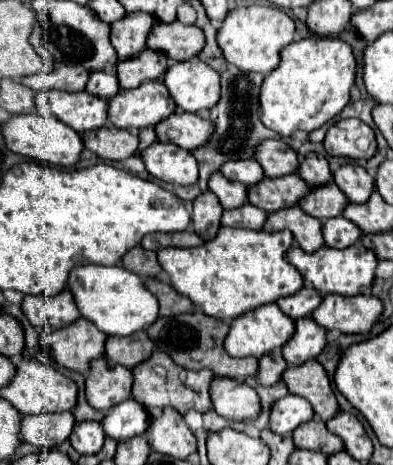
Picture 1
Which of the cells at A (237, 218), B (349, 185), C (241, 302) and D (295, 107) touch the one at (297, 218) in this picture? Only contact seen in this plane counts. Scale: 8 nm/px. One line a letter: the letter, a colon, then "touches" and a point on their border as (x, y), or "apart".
A: touches (264, 220)
B: apart
C: touches (282, 229)
D: apart

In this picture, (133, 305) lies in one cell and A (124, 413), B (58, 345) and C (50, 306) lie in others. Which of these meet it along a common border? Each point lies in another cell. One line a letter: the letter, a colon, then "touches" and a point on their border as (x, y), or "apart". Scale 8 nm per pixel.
A: apart
B: touches (94, 325)
C: touches (74, 301)

